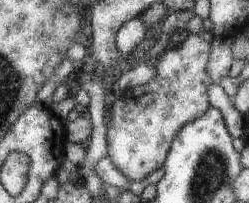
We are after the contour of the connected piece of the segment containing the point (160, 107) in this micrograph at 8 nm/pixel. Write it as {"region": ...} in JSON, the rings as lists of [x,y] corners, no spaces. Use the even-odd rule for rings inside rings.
{"region":[[[210,32],[204,34],[192,34],[187,36],[182,45],[169,46],[153,63],[156,76],[143,85],[130,87],[124,91],[117,92],[117,100],[113,102],[112,108],[105,121],[107,127],[107,155],[114,162],[114,166],[131,181],[142,181],[158,168],[165,166],[174,138],[178,132],[189,122],[204,116],[210,110],[209,100],[210,74],[206,72],[206,66],[210,66],[210,52],[215,35]]]}

